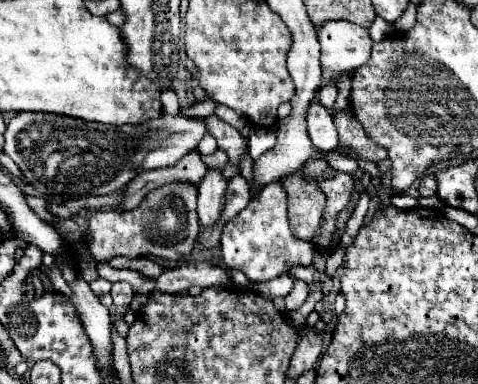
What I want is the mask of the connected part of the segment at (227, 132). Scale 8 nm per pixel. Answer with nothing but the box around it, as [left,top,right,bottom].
[205,115,247,167]

